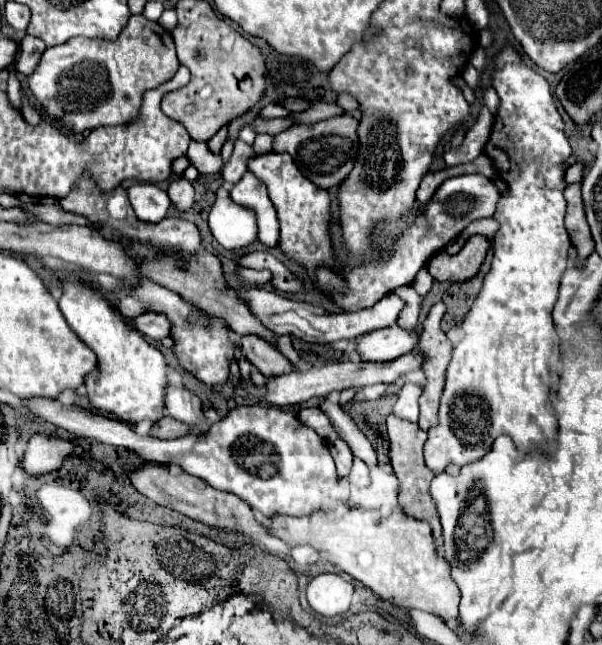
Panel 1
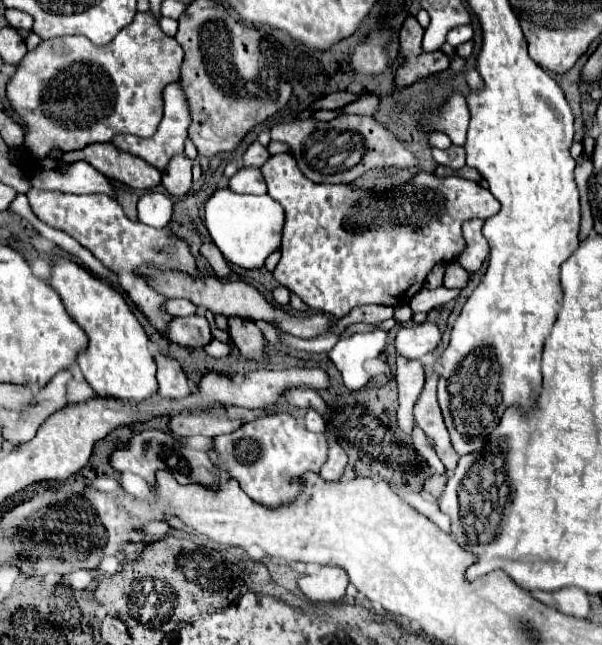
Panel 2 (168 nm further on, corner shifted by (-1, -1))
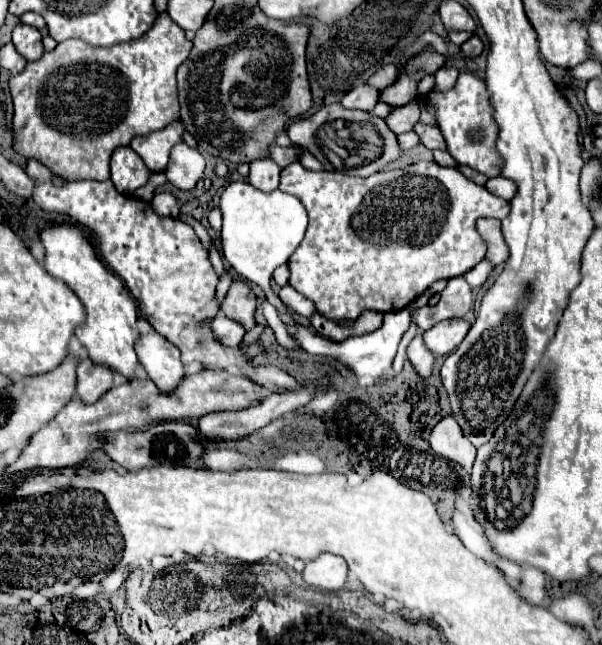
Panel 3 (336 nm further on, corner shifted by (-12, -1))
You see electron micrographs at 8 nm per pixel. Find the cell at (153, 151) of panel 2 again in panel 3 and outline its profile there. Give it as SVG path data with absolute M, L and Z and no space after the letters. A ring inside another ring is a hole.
M174 120L162 130L132 138L130 148L146 162L146 166L152 172L164 172L170 160L170 150L172 146L182 142L182 134L184 134L184 124L180 120Z

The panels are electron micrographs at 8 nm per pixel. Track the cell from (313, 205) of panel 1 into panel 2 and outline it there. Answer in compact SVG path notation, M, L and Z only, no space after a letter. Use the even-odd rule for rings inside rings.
M291 154L271 156L261 172L267 182L267 194L285 206L287 216L281 260L273 270L273 278L309 304L311 310L333 318L343 318L351 308L363 304L385 304L393 308L409 304L423 288L435 264L453 262L465 250L461 224L469 218L487 220L501 208L489 190L459 176L437 178L435 174L419 172L403 188L369 192L355 184L315 184L301 174Z

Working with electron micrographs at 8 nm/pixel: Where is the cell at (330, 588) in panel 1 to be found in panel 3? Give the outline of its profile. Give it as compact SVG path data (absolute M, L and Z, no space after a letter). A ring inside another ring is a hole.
M320 554L304 568L304 582L312 588L326 592L338 592L344 588L348 576L348 564L342 556Z

